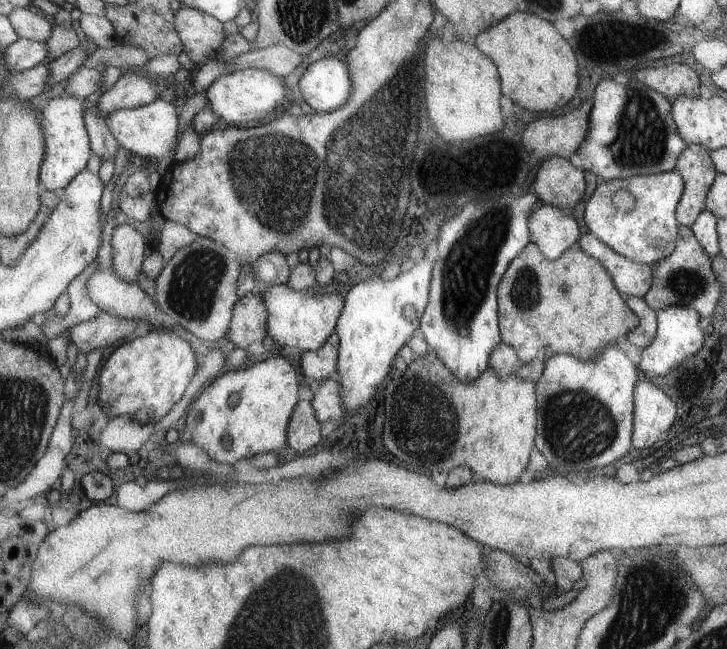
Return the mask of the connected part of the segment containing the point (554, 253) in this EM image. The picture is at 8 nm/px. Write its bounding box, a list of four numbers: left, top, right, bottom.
[528,203,579,261]

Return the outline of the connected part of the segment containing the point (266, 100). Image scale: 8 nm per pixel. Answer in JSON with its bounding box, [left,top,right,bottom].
[205,67,283,124]

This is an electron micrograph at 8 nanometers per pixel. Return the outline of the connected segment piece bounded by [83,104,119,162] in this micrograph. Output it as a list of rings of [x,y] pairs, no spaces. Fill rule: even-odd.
[[[96,104],[85,110],[83,120],[86,122],[87,132],[90,133],[91,150],[101,162],[113,159],[119,144],[109,132],[105,118],[96,112]]]

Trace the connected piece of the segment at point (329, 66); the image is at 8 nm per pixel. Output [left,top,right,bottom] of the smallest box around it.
[297,57,353,112]

